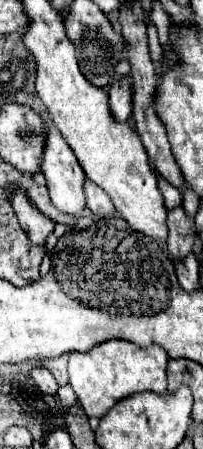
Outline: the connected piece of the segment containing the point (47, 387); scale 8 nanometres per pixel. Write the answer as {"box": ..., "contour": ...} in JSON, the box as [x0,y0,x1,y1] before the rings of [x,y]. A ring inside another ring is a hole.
{"box":[32,368,60,396],"contour":[[[34,368],[34,370],[32,370],[32,378],[34,378],[36,386],[38,386],[44,394],[54,396],[54,394],[58,392],[58,388],[60,388],[60,384],[54,380],[54,376],[52,376],[46,368]]]}

